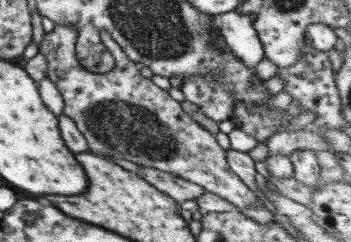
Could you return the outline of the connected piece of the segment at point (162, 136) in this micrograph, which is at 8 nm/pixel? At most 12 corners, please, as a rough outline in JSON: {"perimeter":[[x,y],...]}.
{"perimeter":[[77,30],[38,43],[88,151],[259,205],[226,151],[179,102],[138,72],[114,59],[91,73]]}

